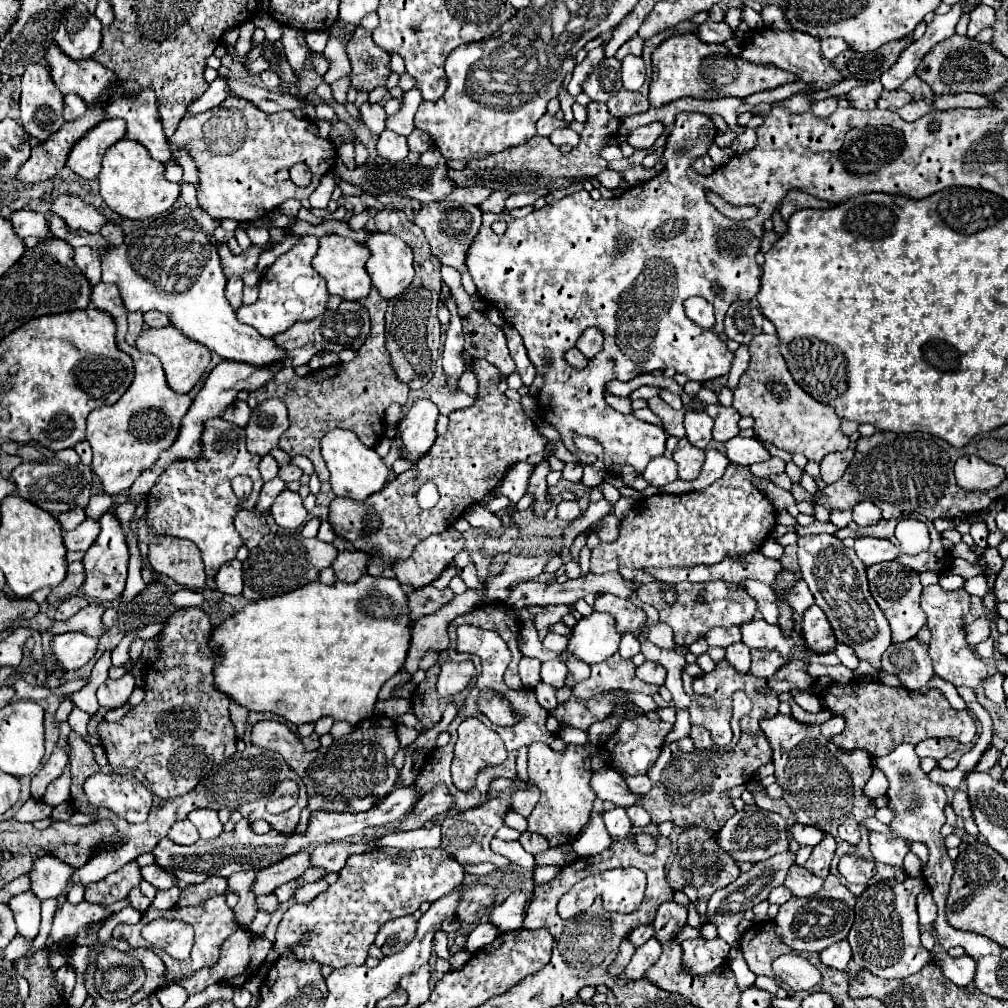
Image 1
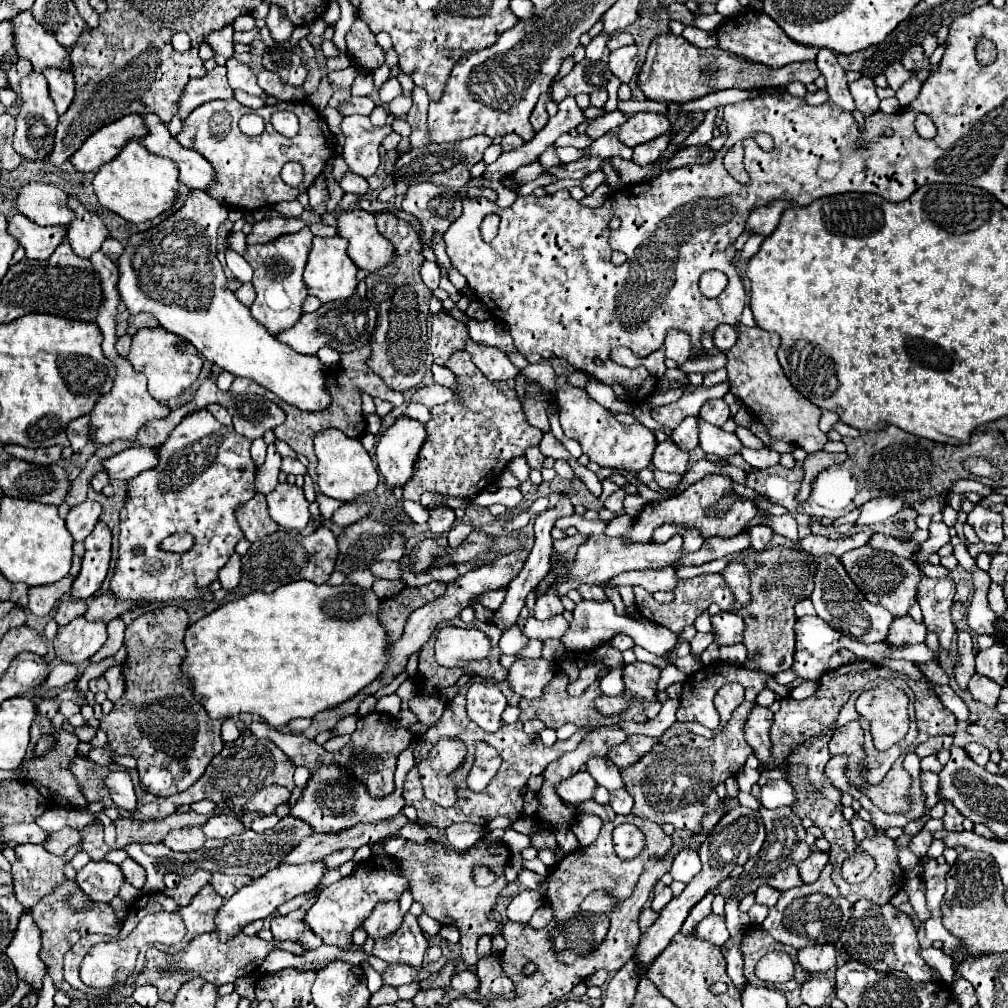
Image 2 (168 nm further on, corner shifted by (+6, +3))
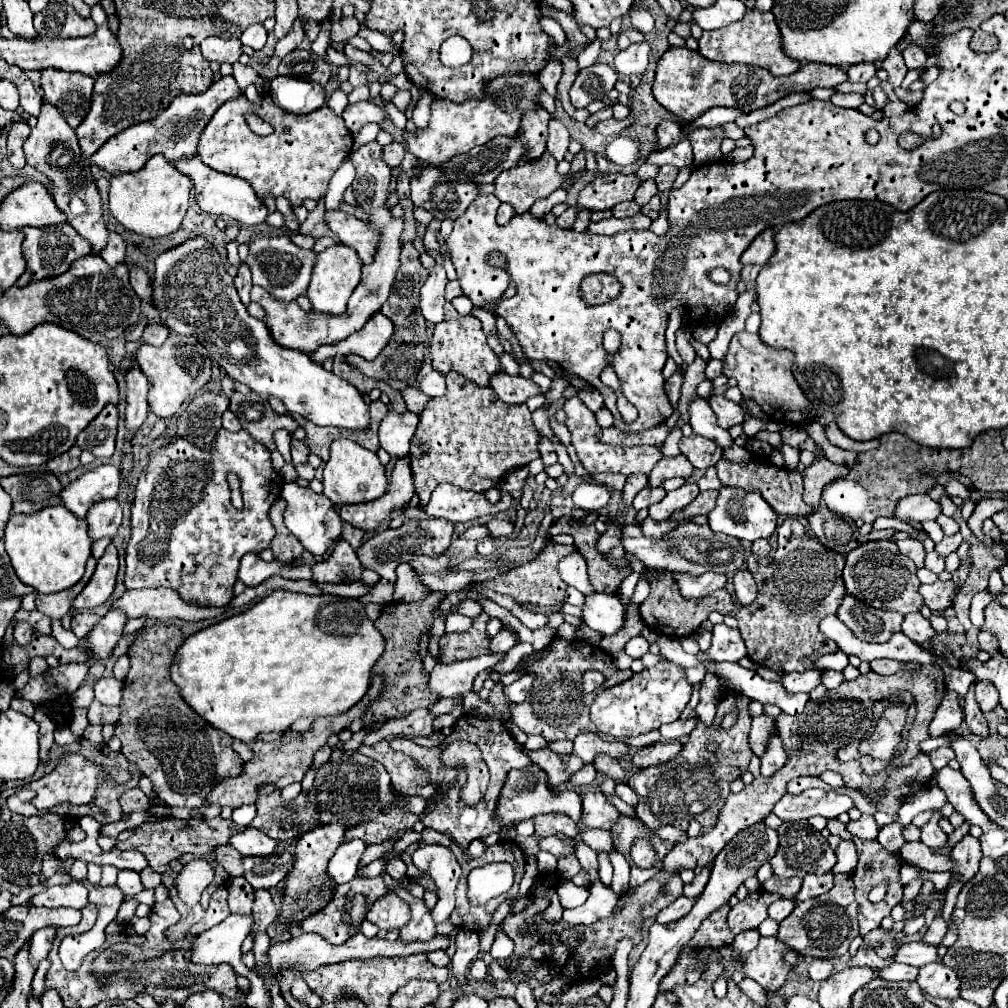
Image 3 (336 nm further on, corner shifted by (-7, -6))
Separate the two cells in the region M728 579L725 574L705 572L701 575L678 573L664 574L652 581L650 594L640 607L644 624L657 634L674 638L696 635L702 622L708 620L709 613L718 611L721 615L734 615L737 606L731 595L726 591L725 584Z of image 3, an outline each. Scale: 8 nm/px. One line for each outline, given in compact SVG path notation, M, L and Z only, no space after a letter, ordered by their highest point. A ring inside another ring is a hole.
M705 572L701 575L678 573L673 581L673 587L682 599L697 600L724 588L727 581L725 574L716 572Z
M667 573L658 577L657 581L652 581L650 585L650 594L640 607L640 613L644 620L644 624L657 634L667 635L674 638L683 638L683 636L696 635L696 631L700 630L702 622L708 620L709 613L718 611L721 615L734 615L737 606L732 601L731 595L726 588L715 590L709 596L698 598L697 600L682 599L677 594L676 588L673 587L675 574Z

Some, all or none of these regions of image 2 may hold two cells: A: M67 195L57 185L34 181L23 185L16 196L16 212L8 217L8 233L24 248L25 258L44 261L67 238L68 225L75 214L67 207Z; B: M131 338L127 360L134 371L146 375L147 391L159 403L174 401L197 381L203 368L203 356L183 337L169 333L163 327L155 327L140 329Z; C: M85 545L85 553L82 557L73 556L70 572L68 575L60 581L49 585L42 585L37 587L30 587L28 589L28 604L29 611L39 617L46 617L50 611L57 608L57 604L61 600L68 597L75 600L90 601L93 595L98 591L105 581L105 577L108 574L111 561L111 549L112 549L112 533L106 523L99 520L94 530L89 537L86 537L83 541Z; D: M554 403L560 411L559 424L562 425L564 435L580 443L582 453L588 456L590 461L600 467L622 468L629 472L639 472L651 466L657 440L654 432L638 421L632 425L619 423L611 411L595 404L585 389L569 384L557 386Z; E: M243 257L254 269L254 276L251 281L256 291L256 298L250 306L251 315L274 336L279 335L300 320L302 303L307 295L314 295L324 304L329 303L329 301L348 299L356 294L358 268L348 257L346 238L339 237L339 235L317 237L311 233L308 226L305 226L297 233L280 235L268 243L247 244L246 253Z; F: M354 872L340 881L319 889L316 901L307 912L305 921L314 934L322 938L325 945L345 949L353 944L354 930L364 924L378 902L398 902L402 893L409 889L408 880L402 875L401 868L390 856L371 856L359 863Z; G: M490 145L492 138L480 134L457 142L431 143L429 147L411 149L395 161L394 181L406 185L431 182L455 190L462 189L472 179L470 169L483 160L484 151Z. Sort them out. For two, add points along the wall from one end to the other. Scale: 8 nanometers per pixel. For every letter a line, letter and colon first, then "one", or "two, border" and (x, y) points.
A: two, border (17, 212), (25, 215), (37, 224), (64, 224), (67, 226)
B: one
C: two, border (81, 557), (79, 573), (71, 584), (69, 596)
D: one
E: two, border (314, 236), (302, 273), (302, 280), (308, 294)
F: one
G: one

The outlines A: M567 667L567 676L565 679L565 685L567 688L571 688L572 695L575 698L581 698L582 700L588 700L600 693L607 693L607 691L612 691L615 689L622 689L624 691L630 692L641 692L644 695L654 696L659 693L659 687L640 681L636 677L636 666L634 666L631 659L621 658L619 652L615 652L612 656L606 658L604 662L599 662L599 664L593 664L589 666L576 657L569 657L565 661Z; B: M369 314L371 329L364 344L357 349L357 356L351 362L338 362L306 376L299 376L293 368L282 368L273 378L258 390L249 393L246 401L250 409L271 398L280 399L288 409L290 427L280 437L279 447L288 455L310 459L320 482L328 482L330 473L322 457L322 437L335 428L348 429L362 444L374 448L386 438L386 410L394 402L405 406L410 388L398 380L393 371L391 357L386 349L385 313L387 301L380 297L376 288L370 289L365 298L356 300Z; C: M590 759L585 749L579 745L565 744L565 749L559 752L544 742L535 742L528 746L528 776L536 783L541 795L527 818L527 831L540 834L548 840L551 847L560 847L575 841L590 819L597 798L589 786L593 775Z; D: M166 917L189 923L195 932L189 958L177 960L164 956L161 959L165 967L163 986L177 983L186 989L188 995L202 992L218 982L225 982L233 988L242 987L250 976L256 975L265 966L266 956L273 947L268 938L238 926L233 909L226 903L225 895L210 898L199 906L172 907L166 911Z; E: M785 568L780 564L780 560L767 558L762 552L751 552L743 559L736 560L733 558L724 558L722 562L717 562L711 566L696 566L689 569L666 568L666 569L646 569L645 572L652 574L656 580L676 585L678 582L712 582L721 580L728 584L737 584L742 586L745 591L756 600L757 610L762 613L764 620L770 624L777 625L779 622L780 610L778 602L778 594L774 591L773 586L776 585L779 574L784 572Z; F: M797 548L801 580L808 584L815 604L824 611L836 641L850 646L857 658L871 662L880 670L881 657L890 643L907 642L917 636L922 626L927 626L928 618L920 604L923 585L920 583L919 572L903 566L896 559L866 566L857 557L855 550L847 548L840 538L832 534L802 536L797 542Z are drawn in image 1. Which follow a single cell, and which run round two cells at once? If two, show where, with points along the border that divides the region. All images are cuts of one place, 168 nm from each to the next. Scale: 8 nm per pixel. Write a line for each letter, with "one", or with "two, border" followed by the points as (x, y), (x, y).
A: two, border (590, 666), (587, 678), (578, 682), (571, 689)
B: one
C: one
D: two, border (239, 927), (221, 944), (219, 958), (213, 965), (198, 969), (177, 982)
E: two, border (741, 585), (747, 578), (754, 578), (772, 587)
F: two, border (867, 566), (868, 588), (877, 606), (887, 619), (891, 642)

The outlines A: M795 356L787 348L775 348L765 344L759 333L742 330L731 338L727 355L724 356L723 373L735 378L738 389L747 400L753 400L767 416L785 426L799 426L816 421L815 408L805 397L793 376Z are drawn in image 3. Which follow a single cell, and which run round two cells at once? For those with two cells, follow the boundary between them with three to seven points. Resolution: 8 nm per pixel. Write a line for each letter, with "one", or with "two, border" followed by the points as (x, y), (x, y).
A: one

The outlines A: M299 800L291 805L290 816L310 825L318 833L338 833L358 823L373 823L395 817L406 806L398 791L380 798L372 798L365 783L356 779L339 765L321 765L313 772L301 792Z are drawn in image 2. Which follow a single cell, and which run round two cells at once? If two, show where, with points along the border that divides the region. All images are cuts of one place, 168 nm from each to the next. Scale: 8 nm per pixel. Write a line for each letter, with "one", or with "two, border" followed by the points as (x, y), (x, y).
A: one

